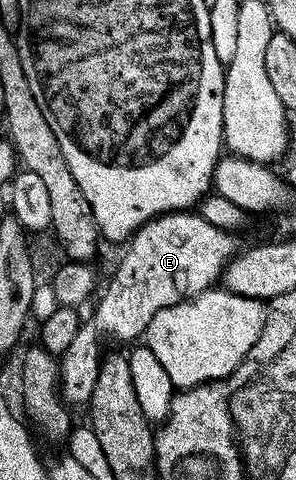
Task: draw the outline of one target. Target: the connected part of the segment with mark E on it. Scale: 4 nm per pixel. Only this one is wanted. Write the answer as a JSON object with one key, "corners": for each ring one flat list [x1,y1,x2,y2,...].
{"corners":[[172,211,165,215,157,215,154,219,150,219,149,222,146,223,145,226,139,228,138,231,135,232,134,235,131,236,129,242,126,244,127,252,123,255,123,260,120,261,119,264,115,267,115,272,111,275,111,280,107,283,107,288,102,291,98,296,99,304,95,307,95,316,92,317,91,320,84,322,82,326,80,326,79,332,77,333,77,337,73,337,73,341,69,341,69,349,65,349,65,353,61,356,58,356,58,364,59,364,59,384,58,391,59,396,66,404,68,408,75,409,75,407,79,407,82,405,90,404,91,398,93,397,93,389,97,385,97,373,99,372,99,365,103,362,103,357,105,354,105,348,103,348,103,338,108,335,111,339,120,339,121,342,130,344,132,341,130,339,135,339,138,337,146,336,147,334,147,326,149,325,149,321,153,321,153,317,157,317,157,313,161,313,161,309,165,309,166,307,172,307,173,305,177,305,178,303,184,303,186,299,194,299,196,295,200,295,202,291,212,290,222,280,223,272,226,271,228,263,231,262,232,259,235,258,237,254,237,246,235,247,235,239,236,236,229,231,223,231,220,228,216,227,216,225,211,225,209,221,205,221,202,219,201,215,198,213,188,213,187,211]]}

